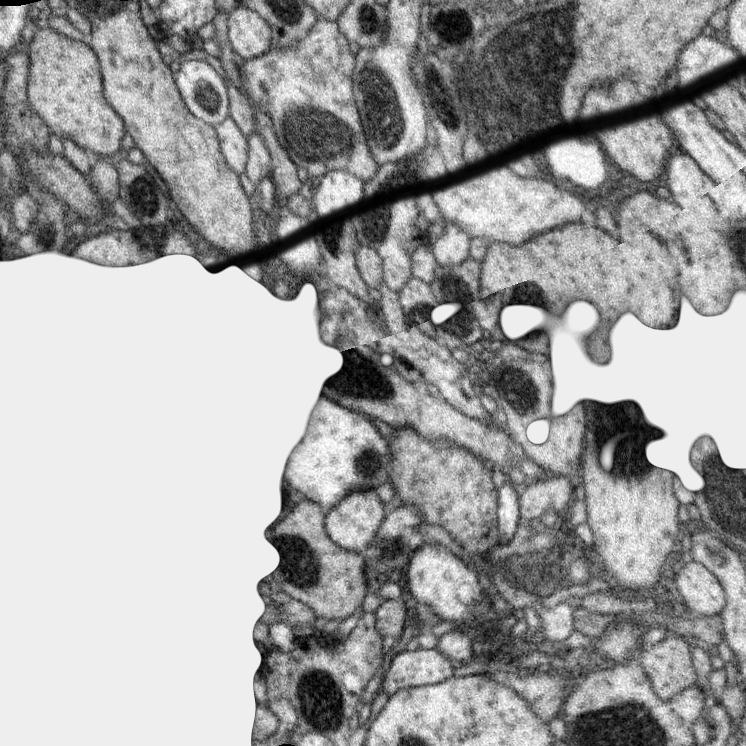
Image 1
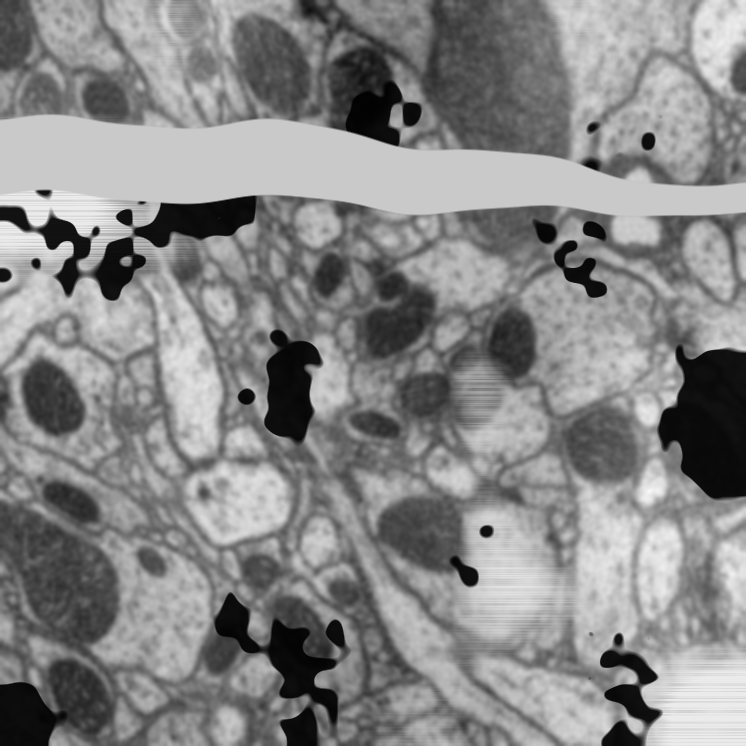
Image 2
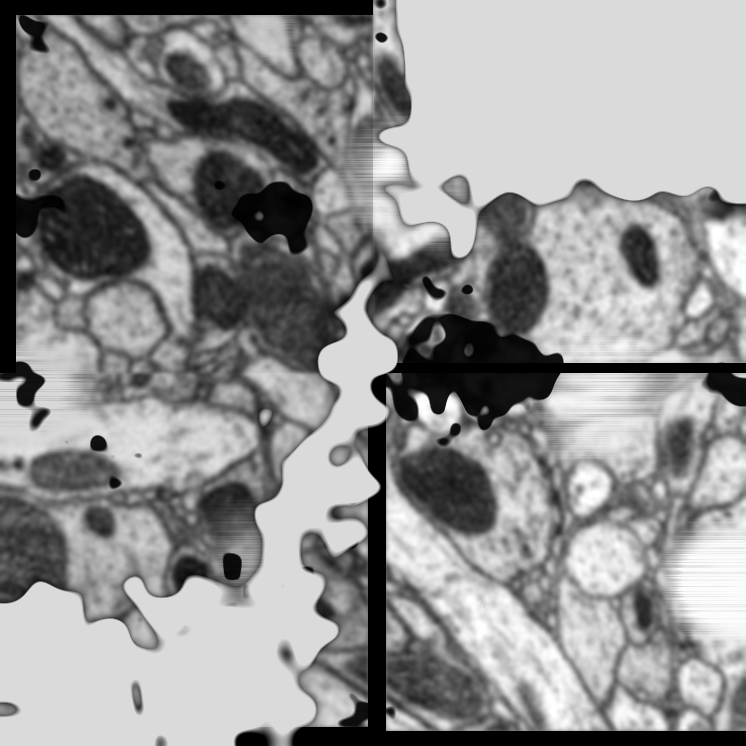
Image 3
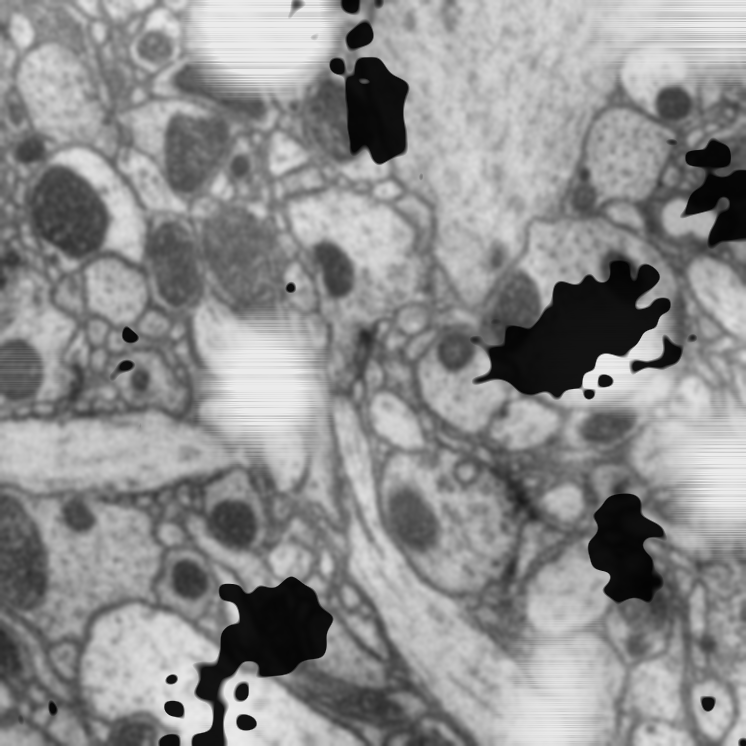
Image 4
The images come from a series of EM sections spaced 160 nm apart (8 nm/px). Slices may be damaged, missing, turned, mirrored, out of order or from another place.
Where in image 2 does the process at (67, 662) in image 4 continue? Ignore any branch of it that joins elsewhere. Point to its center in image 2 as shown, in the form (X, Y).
(146, 696)

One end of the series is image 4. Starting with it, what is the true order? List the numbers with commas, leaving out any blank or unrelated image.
4, 3, 2, 1

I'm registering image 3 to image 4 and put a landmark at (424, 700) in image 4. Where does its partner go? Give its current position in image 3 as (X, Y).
(462, 669)

